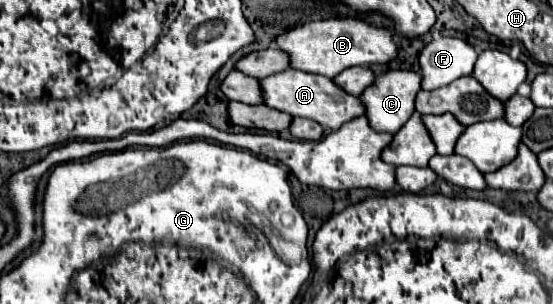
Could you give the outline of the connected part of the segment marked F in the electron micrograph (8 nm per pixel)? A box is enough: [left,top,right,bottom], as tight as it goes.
[420,37,478,91]

